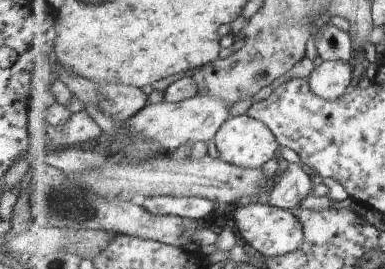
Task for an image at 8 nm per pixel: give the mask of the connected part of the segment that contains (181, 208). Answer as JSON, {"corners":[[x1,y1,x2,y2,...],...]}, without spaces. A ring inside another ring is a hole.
{"corners":[[154,196,144,206,155,215,179,216,198,222,214,211,214,202,200,197]]}

